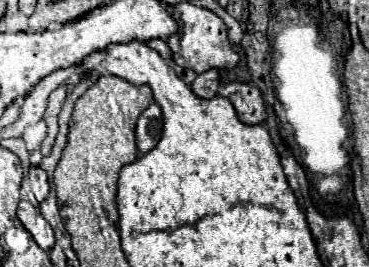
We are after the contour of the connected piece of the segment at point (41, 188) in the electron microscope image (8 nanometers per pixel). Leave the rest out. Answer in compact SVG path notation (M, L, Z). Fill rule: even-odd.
M31 166L27 178L31 180L31 190L33 190L37 202L43 202L47 198L47 194L49 194L49 184L47 184L45 170L41 170L39 166Z

